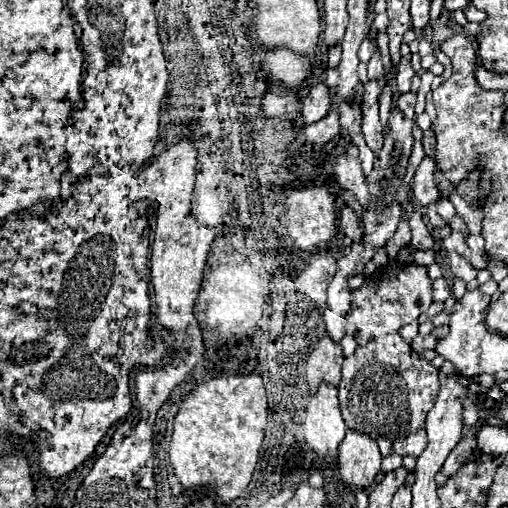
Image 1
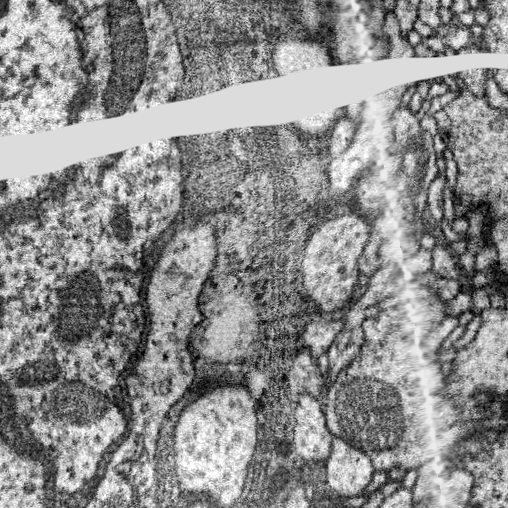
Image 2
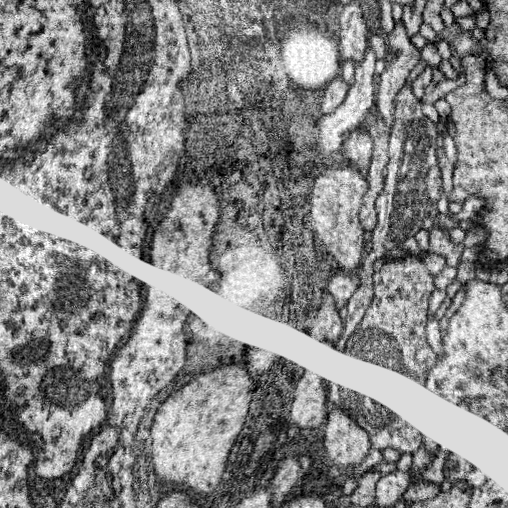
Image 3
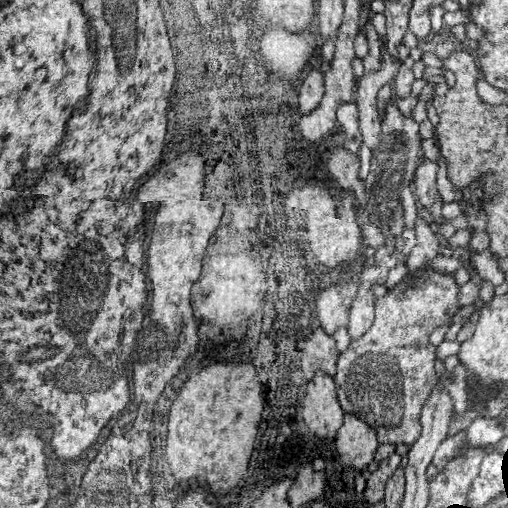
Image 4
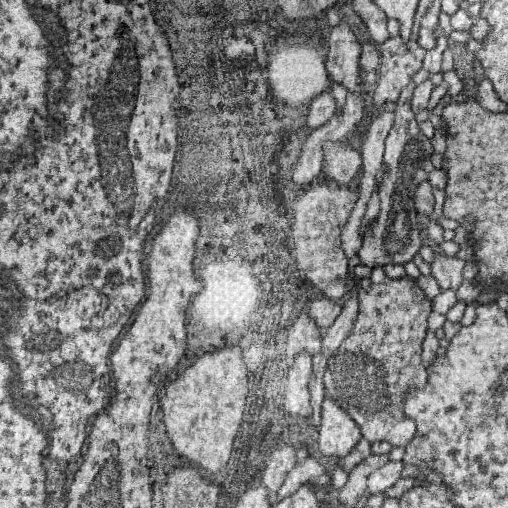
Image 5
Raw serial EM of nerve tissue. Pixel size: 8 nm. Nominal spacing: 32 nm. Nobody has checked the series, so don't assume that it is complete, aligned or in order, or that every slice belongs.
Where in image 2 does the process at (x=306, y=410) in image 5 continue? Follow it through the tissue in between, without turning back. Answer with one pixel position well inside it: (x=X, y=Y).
(x=312, y=439)

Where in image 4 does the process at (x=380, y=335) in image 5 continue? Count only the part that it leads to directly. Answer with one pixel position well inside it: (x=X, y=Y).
(x=387, y=378)

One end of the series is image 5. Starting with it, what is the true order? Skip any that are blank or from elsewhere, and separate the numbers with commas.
5, 3, 2, 4, 1

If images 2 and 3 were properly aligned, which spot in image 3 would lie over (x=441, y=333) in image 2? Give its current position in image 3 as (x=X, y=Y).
(x=434, y=302)

